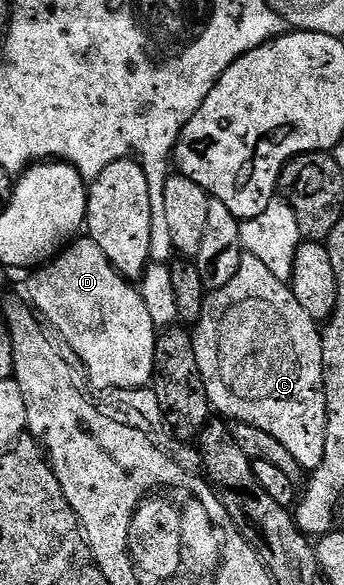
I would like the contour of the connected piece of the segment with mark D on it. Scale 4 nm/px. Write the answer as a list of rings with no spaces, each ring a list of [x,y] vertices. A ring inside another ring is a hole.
[[[75,239],[49,262],[31,271],[29,276],[29,303],[41,313],[51,329],[54,327],[66,339],[65,347],[70,347],[86,363],[86,376],[96,387],[102,388],[98,390],[144,388],[153,381],[158,332],[148,315],[148,306],[144,306],[141,291],[114,269],[94,240]]]

